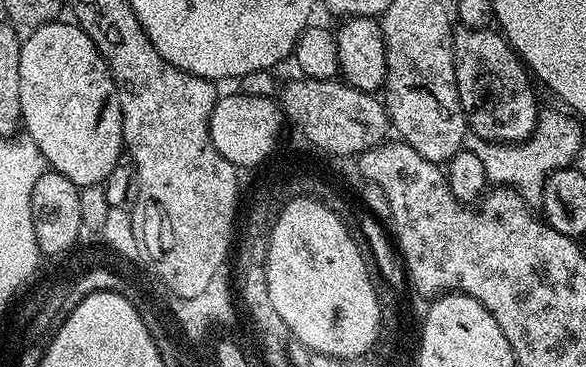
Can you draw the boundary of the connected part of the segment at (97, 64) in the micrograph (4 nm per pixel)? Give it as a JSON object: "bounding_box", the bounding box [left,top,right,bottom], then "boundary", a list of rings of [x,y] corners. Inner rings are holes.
{"bounding_box":[21,21,123,187],"boundary":[[[54,21],[32,30],[21,43],[21,120],[25,133],[41,149],[48,168],[73,181],[76,187],[102,184],[121,163],[123,118],[119,108],[119,94],[107,62],[93,45],[93,41],[74,22]]]}

